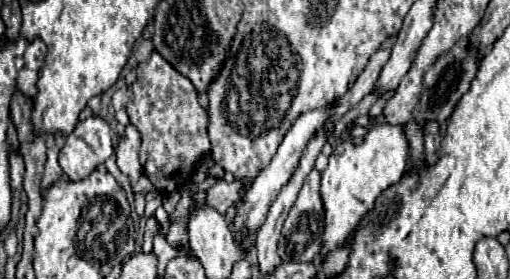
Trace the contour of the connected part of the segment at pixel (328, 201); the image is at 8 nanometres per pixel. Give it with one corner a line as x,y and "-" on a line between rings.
379,123
373,125
363,143
355,145
351,139
343,139
333,147
329,155
329,165
321,173
321,197
325,203
325,239
323,255
345,245
347,237
353,233
357,223
363,219
365,211
373,209
377,195
397,183
407,169
409,161
409,141
405,137
403,125

